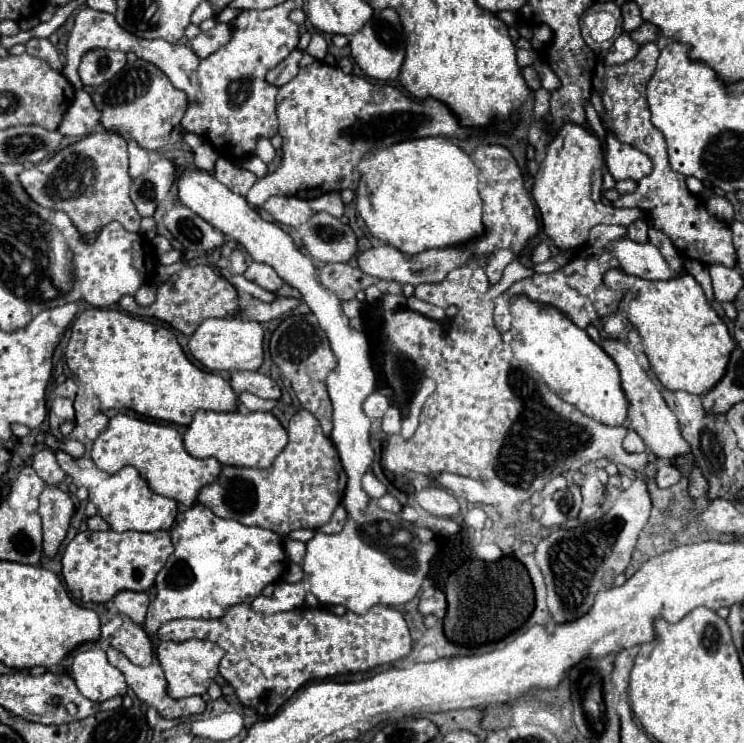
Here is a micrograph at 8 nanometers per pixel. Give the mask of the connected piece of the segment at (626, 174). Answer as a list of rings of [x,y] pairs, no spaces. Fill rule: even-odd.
[[[613,133],[607,135],[607,169],[613,173],[615,179],[635,179],[649,175],[653,171],[653,161],[649,155],[639,151],[633,145],[625,145],[617,141]]]

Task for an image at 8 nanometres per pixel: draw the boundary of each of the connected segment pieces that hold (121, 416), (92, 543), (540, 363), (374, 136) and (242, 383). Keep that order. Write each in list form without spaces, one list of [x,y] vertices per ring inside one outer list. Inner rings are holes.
[[[117,413],[109,419],[105,431],[101,431],[99,437],[93,441],[89,455],[95,461],[95,465],[105,473],[117,473],[125,465],[135,465],[141,471],[141,475],[149,481],[153,491],[187,505],[195,503],[197,491],[203,485],[215,481],[221,469],[221,465],[213,457],[197,459],[189,455],[183,447],[181,433],[173,425],[137,419],[125,413]]]
[[[81,531],[63,551],[61,575],[73,599],[81,603],[107,603],[121,591],[147,591],[171,553],[169,531]]]
[[[525,297],[513,301],[513,329],[521,331],[523,339],[513,339],[513,353],[527,361],[539,377],[563,401],[575,405],[583,415],[603,425],[625,425],[629,415],[629,399],[621,389],[621,377],[615,361],[585,333],[563,317],[555,307],[541,307]]]
[[[313,61],[311,65],[301,67],[297,77],[279,87],[277,119],[279,119],[279,135],[283,137],[281,159],[273,173],[259,177],[255,185],[249,189],[247,201],[255,207],[261,207],[265,199],[271,195],[293,195],[311,201],[329,191],[343,191],[343,189],[357,191],[359,181],[357,165],[363,157],[407,139],[463,133],[463,129],[457,125],[457,119],[439,101],[435,99],[425,99],[425,103],[411,101],[399,89],[395,89],[385,81],[367,81],[365,77],[359,75],[347,75],[339,67],[329,65],[325,61]]]
[[[233,371],[231,385],[237,393],[249,391],[261,399],[281,399],[281,387],[277,385],[277,381],[259,371]]]

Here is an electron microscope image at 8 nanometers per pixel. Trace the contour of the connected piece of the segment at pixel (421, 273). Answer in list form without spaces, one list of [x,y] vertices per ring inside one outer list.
[[[379,245],[379,247],[371,247],[365,249],[361,253],[357,253],[357,265],[363,273],[371,275],[371,277],[379,277],[379,279],[389,279],[389,281],[399,281],[399,283],[411,283],[411,285],[419,285],[419,283],[437,283],[441,281],[451,269],[459,267],[467,263],[467,245],[463,247],[447,247],[447,249],[427,249],[421,251],[417,255],[403,255],[401,251],[397,251],[391,245]]]

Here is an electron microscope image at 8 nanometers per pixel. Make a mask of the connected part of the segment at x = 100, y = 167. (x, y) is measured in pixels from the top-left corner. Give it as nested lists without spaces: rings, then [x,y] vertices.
[[[99,129],[87,133],[77,143],[57,151],[51,159],[23,169],[19,181],[37,205],[67,213],[83,241],[93,243],[97,233],[111,221],[119,221],[127,231],[139,231],[141,215],[129,197],[131,177],[127,175],[127,141],[113,131]]]

